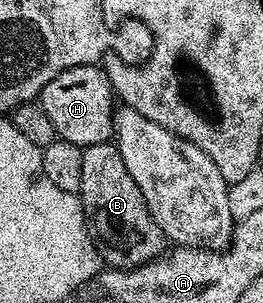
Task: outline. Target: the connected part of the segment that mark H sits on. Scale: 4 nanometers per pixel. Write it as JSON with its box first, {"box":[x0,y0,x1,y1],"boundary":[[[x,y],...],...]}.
{"box":[38,65,114,148],"boundary":[[[99,65],[75,66],[58,72],[46,88],[42,88],[38,105],[50,118],[50,124],[57,135],[65,142],[73,142],[81,148],[102,144],[113,137],[112,119],[114,117],[114,91],[108,73]]]}

